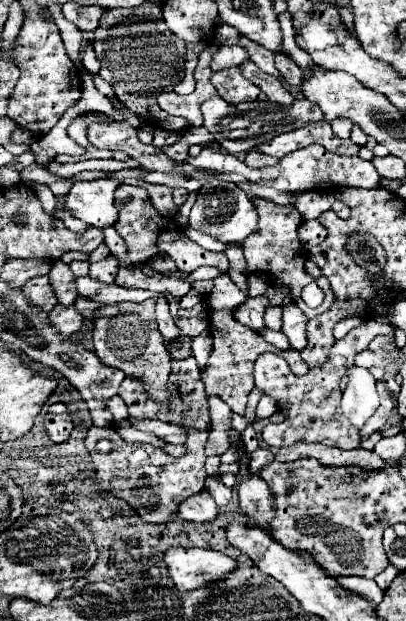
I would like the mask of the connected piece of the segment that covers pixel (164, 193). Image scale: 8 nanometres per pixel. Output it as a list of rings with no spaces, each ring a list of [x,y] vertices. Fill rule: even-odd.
[[[130,179],[128,183],[144,187],[144,189],[150,193],[150,199],[152,199],[152,205],[156,207],[156,211],[158,211],[158,213],[164,213],[164,217],[174,217],[176,205],[174,205],[174,201],[172,201],[172,189],[170,189],[170,187],[150,185],[150,183],[142,181],[142,179]]]

